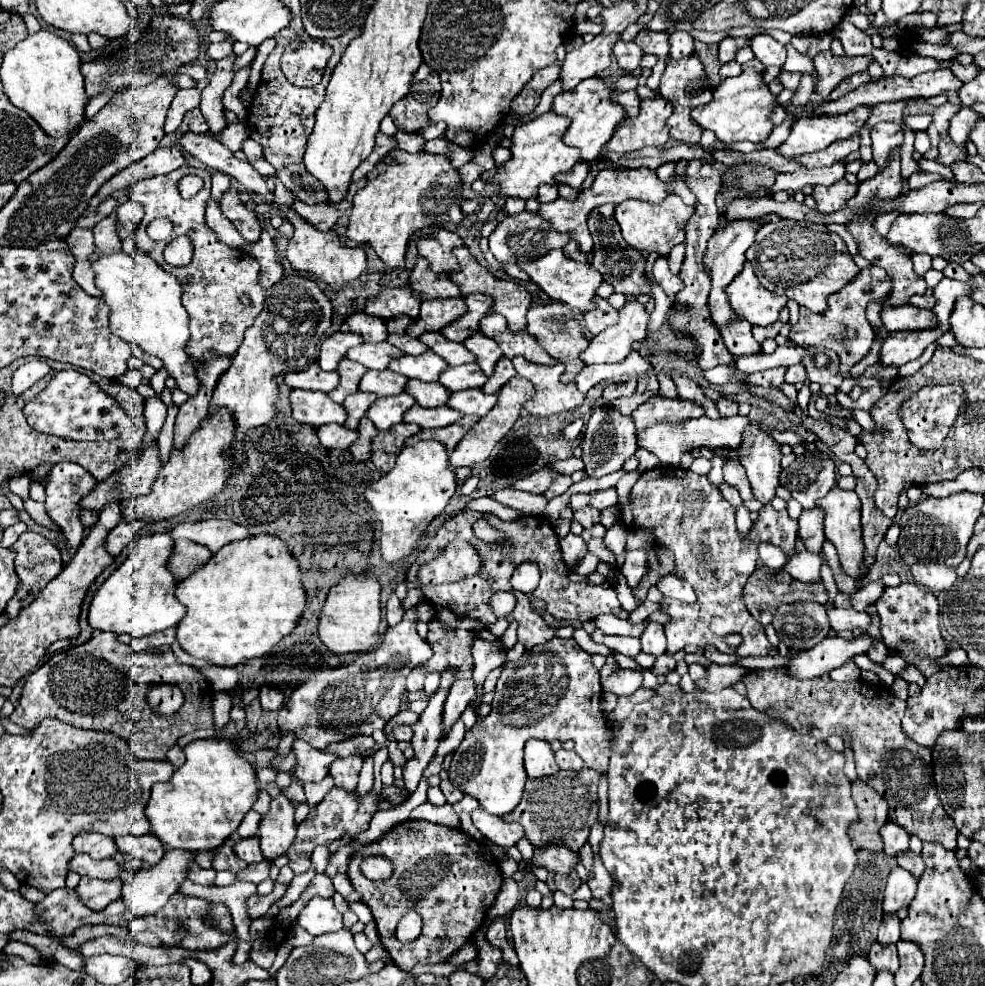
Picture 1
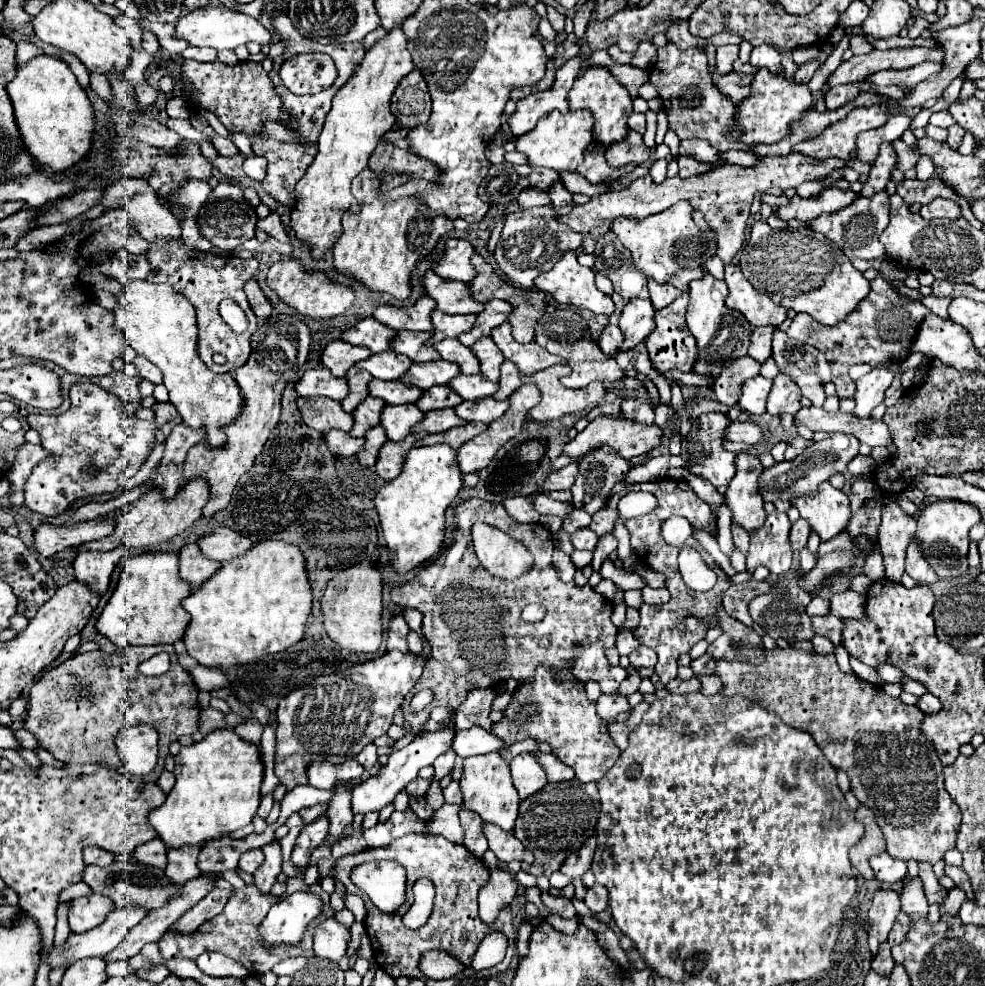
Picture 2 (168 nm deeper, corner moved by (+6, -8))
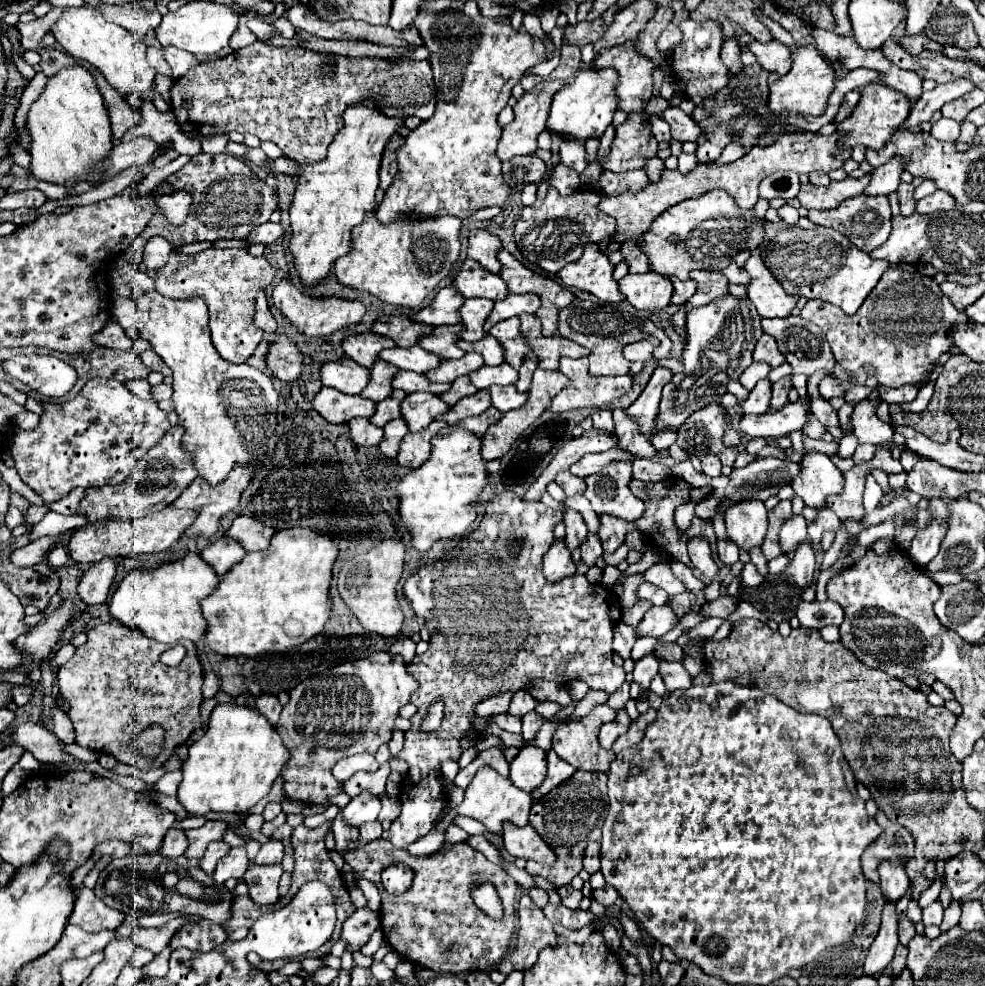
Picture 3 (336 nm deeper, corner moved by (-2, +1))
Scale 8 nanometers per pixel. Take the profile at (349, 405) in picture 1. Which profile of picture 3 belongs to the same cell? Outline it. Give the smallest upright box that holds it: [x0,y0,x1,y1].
[369,389,405,427]

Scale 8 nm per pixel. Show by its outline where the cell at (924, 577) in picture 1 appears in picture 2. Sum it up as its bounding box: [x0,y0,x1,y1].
[905,538,937,584]

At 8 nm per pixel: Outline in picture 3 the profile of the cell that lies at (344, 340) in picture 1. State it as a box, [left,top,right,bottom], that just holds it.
[341,331,395,369]

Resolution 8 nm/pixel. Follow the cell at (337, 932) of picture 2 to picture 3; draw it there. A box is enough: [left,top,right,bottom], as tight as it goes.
[341,909,379,947]

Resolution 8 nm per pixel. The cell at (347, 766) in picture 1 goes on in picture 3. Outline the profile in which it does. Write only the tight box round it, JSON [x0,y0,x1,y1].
[333,813,359,855]

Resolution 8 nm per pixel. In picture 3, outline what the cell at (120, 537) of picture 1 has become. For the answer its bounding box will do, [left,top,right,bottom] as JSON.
[77,557,117,605]

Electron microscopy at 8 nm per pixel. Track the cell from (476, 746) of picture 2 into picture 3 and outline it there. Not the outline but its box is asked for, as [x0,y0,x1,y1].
[531,749,575,799]

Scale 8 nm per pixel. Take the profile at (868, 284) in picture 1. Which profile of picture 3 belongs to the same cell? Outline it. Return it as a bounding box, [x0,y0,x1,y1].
[801,269,969,391]

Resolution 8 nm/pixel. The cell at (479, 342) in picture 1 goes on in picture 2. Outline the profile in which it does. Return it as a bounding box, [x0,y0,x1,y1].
[471,336,505,382]

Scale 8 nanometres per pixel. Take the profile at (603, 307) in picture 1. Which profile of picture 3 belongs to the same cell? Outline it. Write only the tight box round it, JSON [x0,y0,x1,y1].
[623,337,657,361]

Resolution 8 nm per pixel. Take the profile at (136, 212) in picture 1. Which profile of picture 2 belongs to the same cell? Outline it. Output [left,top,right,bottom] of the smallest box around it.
[127,236,149,256]

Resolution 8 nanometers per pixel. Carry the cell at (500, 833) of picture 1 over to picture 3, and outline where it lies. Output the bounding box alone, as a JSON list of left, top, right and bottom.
[503,823,555,863]

